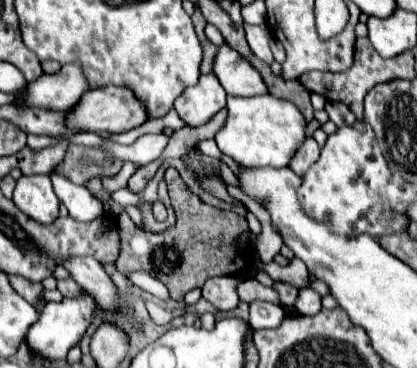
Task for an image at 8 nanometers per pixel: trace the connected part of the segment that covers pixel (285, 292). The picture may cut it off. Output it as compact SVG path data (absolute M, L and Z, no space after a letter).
M276 285L274 289L280 293L282 307L286 307L290 315L298 315L298 311L296 311L296 307L294 307L294 301L296 301L296 297L298 297L298 289L292 287L292 285Z

